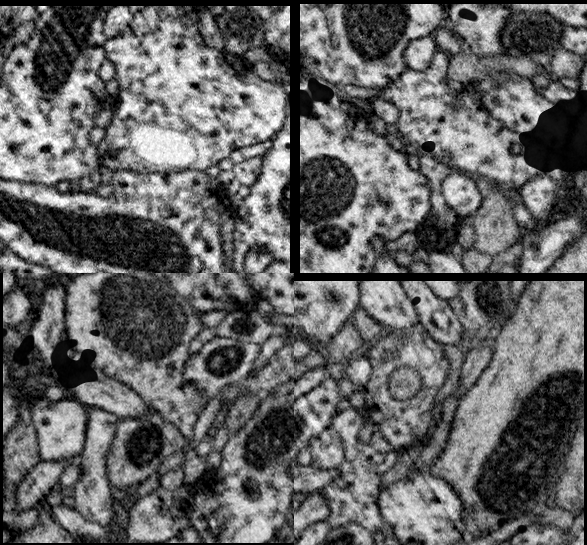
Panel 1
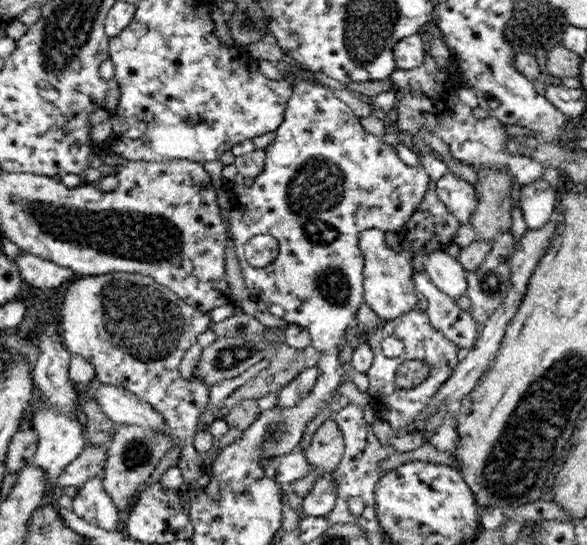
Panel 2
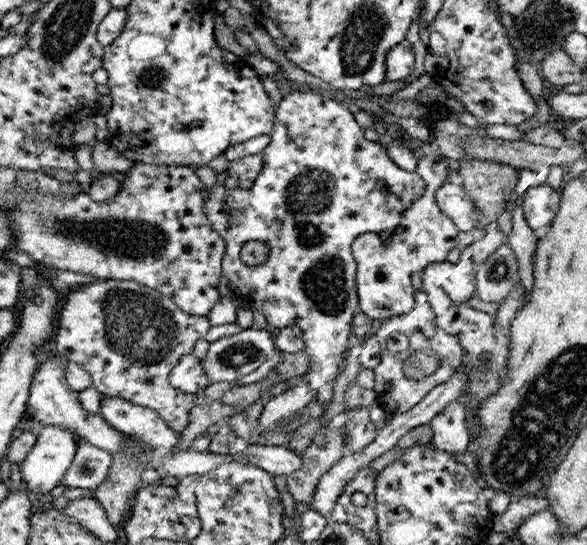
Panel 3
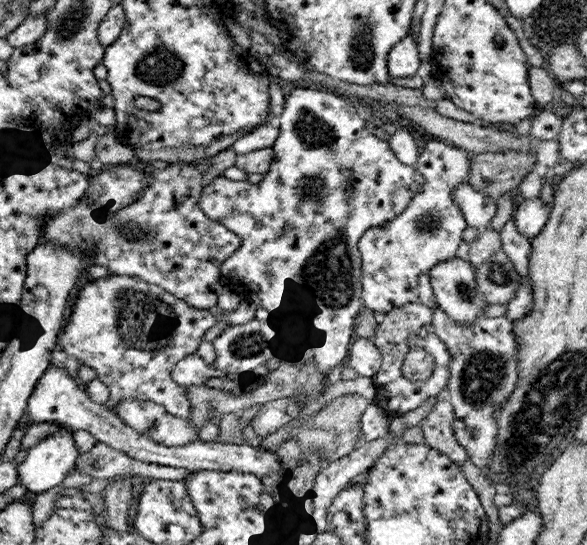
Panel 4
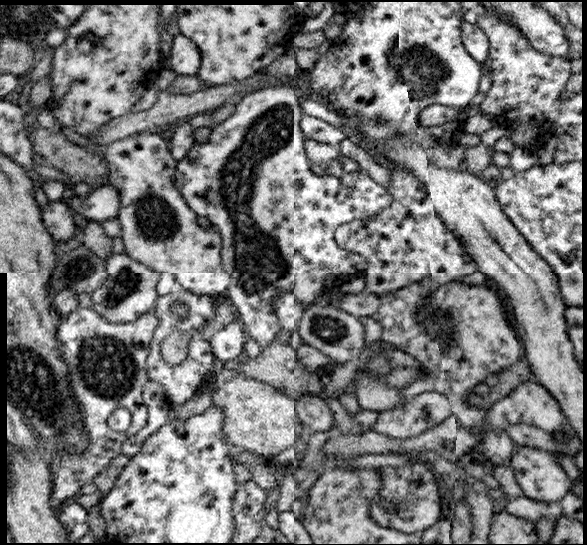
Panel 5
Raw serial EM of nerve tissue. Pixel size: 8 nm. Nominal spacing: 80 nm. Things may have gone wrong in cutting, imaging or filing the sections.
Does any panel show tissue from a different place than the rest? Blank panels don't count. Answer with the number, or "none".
none

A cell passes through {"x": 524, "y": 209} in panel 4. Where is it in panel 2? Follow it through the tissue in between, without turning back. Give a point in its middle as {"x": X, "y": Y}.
{"x": 538, "y": 201}

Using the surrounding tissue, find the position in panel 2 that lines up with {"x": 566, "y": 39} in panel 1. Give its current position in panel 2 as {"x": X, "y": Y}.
{"x": 560, "y": 36}

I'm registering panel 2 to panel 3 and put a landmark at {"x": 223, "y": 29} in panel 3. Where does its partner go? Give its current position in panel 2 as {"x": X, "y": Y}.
{"x": 228, "y": 24}

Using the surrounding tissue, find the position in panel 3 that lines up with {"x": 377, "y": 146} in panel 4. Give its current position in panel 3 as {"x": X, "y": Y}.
{"x": 372, "y": 151}

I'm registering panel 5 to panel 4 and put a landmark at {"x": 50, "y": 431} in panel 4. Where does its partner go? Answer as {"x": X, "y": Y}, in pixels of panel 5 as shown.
{"x": 532, "y": 438}

